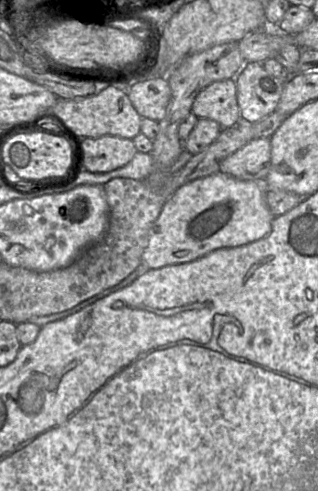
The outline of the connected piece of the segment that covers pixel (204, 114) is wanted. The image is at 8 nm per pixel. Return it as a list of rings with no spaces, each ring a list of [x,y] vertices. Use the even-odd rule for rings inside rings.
[[[235,79],[214,82],[195,98],[191,112],[198,118],[216,121],[221,128],[230,128],[240,121]]]

